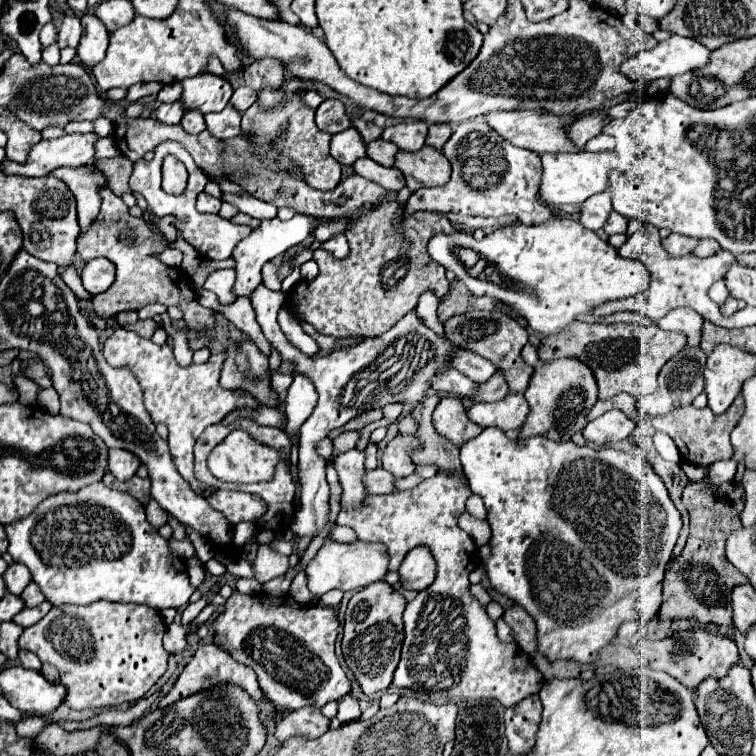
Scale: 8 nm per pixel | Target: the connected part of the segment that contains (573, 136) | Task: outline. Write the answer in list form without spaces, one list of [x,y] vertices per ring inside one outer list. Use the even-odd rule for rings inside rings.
[[[584,117],[584,119],[578,119],[574,121],[570,127],[568,127],[568,139],[578,147],[578,149],[584,149],[586,141],[590,141],[592,137],[600,135],[604,125],[608,123],[606,117]]]

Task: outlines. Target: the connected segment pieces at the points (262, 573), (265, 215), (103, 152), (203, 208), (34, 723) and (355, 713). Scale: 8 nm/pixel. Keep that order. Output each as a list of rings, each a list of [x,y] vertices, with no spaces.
[[[266,545],[258,547],[258,557],[252,561],[252,565],[254,565],[254,577],[260,583],[266,583],[266,581],[270,581],[270,579],[274,579],[278,575],[284,575],[290,569],[288,557],[278,555],[276,551],[272,551]]]
[[[224,193],[222,199],[224,199],[224,201],[230,201],[230,203],[236,205],[242,213],[246,213],[246,215],[250,215],[250,217],[256,217],[256,219],[260,219],[260,221],[262,221],[262,219],[274,219],[276,213],[278,213],[276,205],[266,203],[266,201],[260,201],[260,199],[252,197],[252,195],[230,195],[230,193]]]
[[[104,137],[96,143],[96,159],[104,159],[104,157],[116,157],[120,155],[120,151],[116,149],[114,137]]]
[[[200,193],[198,199],[196,199],[196,209],[200,213],[218,213],[220,203],[222,203],[220,199],[216,199],[216,197],[208,195],[208,193]]]
[[[26,717],[22,719],[18,725],[16,725],[16,731],[20,737],[28,737],[28,739],[34,739],[38,737],[38,733],[46,727],[46,721],[44,719],[32,719],[32,717]]]
[[[346,695],[346,697],[340,701],[338,719],[340,719],[340,723],[348,723],[348,721],[358,721],[358,719],[360,719],[358,701],[356,701],[352,695]]]

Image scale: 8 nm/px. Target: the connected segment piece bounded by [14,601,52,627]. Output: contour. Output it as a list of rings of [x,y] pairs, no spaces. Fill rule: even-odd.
[[[44,601],[44,603],[38,605],[38,607],[24,607],[24,609],[14,617],[14,623],[18,623],[20,627],[30,627],[30,625],[38,623],[50,609],[52,609],[52,605],[50,605],[48,601]]]

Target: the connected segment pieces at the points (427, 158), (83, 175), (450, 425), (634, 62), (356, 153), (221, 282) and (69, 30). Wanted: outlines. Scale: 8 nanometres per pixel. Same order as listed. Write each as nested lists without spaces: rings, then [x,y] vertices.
[[[428,145],[414,153],[400,151],[394,167],[404,173],[406,187],[412,191],[422,187],[442,187],[450,181],[450,161],[442,151]]]
[[[86,165],[80,169],[62,167],[62,169],[56,169],[52,175],[64,181],[68,189],[72,191],[72,195],[76,197],[78,221],[80,221],[80,229],[84,231],[90,225],[90,221],[96,219],[96,213],[100,211],[98,189],[100,185],[106,183],[106,179],[98,171],[94,171],[94,165]]]
[[[444,397],[434,409],[432,423],[434,427],[440,427],[440,435],[450,439],[458,447],[482,433],[482,429],[468,419],[460,397]]]
[[[672,35],[654,49],[642,51],[622,63],[622,73],[632,81],[654,81],[660,77],[684,75],[692,69],[710,65],[710,49],[696,39]]]
[[[350,127],[350,129],[346,129],[346,131],[342,131],[342,133],[332,137],[332,141],[330,141],[330,155],[338,163],[352,165],[356,159],[366,155],[366,145],[364,145],[360,133],[354,127]]]
[[[216,269],[212,273],[208,273],[204,287],[212,293],[218,295],[218,301],[222,303],[224,299],[234,299],[236,295],[232,293],[232,285],[234,285],[234,269]]]
[[[66,15],[62,19],[62,27],[60,27],[60,33],[58,33],[58,45],[60,47],[78,47],[78,41],[80,41],[80,35],[82,35],[82,25],[80,25],[80,19],[74,17],[74,15]]]

